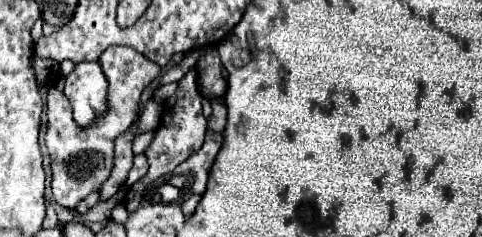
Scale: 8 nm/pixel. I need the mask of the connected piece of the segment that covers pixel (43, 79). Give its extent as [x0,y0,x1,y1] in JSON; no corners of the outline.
[32,57,60,87]

